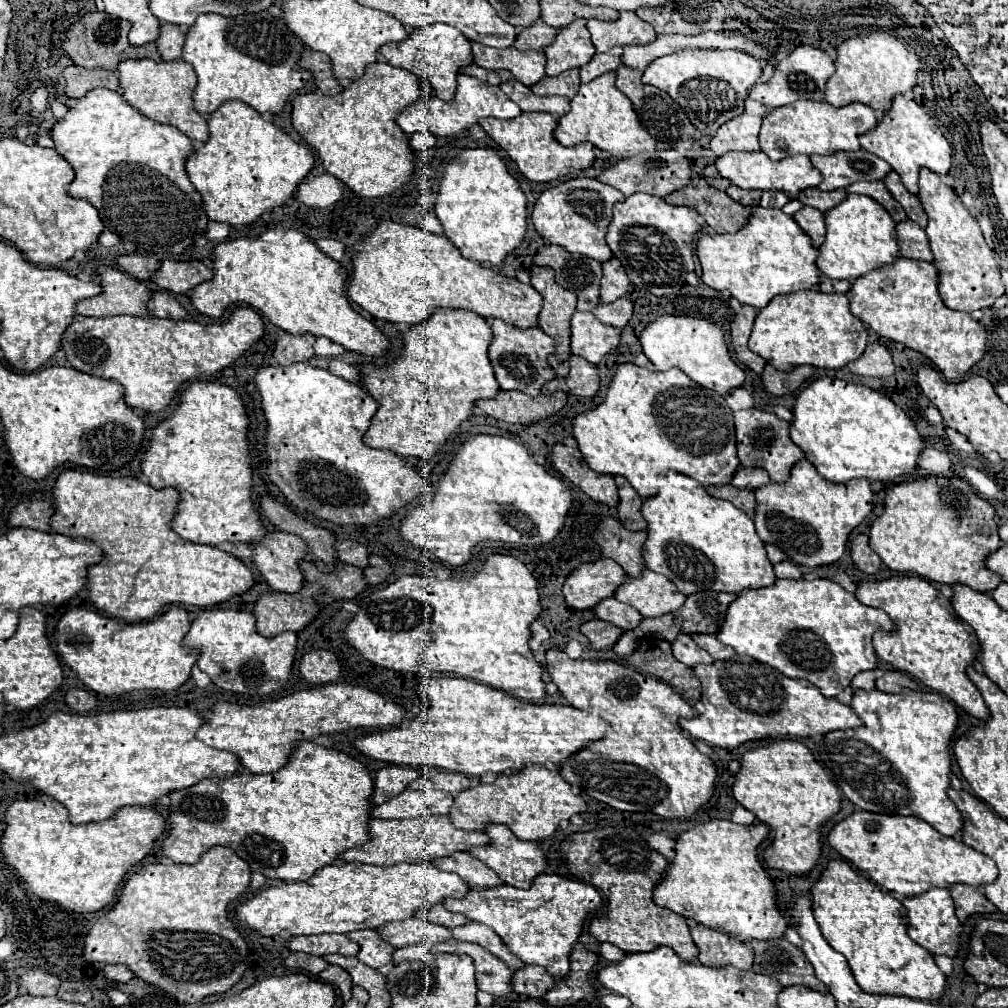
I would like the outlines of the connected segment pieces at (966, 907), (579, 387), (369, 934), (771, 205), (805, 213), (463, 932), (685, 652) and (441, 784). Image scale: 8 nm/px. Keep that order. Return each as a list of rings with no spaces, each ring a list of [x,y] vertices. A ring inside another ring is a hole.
[[[952,885],[950,887],[952,899],[956,903],[956,915],[960,921],[966,921],[974,915],[990,915],[996,907],[986,899],[982,889],[970,885]]]
[[[572,355],[570,357],[570,375],[564,377],[562,389],[572,395],[580,397],[594,397],[600,389],[600,377],[598,377],[598,367],[588,363],[582,357]]]
[[[364,929],[364,931],[352,931],[348,935],[352,941],[360,943],[360,953],[356,955],[362,963],[374,967],[374,969],[382,969],[384,965],[392,963],[392,953],[394,947],[390,943],[386,943],[376,931],[372,929]]]
[[[766,191],[766,193],[762,193],[760,207],[764,207],[764,209],[782,209],[788,201],[790,201],[790,199],[788,199],[788,195],[786,195],[786,193]]]
[[[802,207],[798,213],[792,215],[794,221],[812,237],[812,243],[816,247],[822,245],[824,237],[826,237],[826,225],[824,225],[824,213],[814,209],[814,207]]]
[[[468,923],[468,925],[462,925],[462,927],[456,927],[452,929],[454,933],[454,939],[458,941],[468,941],[468,943],[478,943],[482,947],[486,947],[492,955],[500,957],[506,965],[510,965],[510,969],[520,969],[524,965],[522,959],[514,957],[514,953],[510,953],[504,945],[504,941],[486,925],[482,923]]]
[[[680,633],[680,637],[672,643],[672,651],[674,651],[674,657],[690,669],[694,669],[696,665],[714,663],[714,659],[704,649],[700,649],[690,635],[684,635],[684,633]]]
[[[436,771],[432,777],[422,777],[410,785],[410,789],[422,789],[422,787],[432,787],[432,789],[442,789],[450,791],[452,795],[458,795],[470,787],[470,779],[462,773],[450,773],[450,771]]]

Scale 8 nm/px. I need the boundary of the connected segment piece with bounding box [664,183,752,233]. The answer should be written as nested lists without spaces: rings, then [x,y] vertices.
[[[686,185],[686,189],[678,189],[664,197],[668,203],[694,207],[706,223],[716,233],[736,233],[746,221],[752,217],[752,211],[736,201],[732,201],[724,191],[718,191],[710,185]]]

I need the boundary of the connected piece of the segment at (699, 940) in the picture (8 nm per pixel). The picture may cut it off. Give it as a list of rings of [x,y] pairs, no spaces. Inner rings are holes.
[[[696,925],[690,929],[696,947],[700,949],[698,961],[706,967],[736,967],[740,971],[752,969],[754,953],[750,943],[742,943],[726,933],[708,929],[704,925]]]

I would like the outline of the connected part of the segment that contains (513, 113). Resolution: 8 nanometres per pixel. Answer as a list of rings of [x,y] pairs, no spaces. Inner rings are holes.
[[[458,75],[458,89],[456,89],[456,99],[452,103],[446,103],[438,97],[420,101],[420,103],[412,103],[410,107],[406,107],[400,117],[398,117],[398,125],[402,127],[404,133],[418,133],[418,131],[426,131],[432,133],[436,137],[454,137],[460,135],[464,131],[468,131],[472,125],[478,125],[478,121],[482,117],[496,117],[496,119],[514,119],[522,115],[522,109],[510,101],[500,87],[492,87],[484,81],[478,81],[474,77],[468,75]]]

